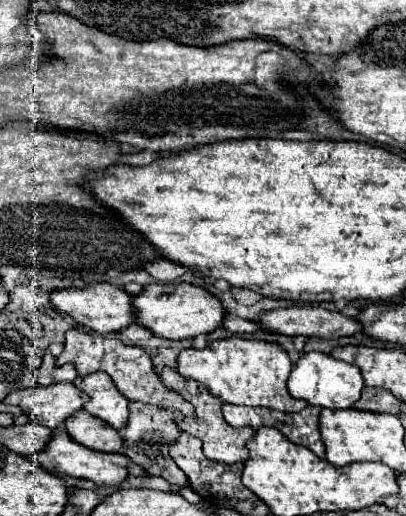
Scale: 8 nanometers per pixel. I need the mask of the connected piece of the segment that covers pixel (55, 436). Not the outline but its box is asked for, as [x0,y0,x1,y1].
[33,428,129,486]

